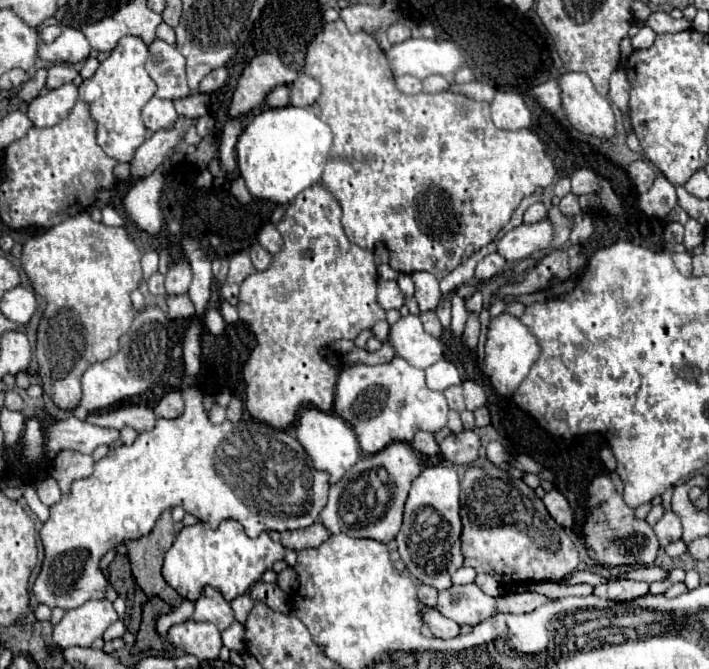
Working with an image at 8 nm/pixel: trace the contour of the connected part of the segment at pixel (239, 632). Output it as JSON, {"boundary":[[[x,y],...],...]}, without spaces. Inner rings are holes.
{"boundary":[[[235,621],[228,629],[221,633],[223,645],[229,650],[235,650],[242,653],[245,649],[244,626]]]}

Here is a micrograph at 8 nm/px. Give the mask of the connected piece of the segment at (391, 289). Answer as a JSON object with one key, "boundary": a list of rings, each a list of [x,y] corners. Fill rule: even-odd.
{"boundary":[[[384,279],[378,281],[378,305],[384,311],[400,309],[404,305],[404,297],[402,297],[396,281],[384,281]]]}

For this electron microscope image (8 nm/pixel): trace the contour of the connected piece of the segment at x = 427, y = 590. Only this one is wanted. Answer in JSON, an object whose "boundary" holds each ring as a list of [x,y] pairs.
{"boundary":[[[420,585],[420,587],[418,587],[418,599],[420,599],[424,605],[434,607],[434,605],[436,605],[436,597],[438,597],[438,591],[436,591],[436,589],[432,589],[432,587],[428,587],[428,585]]]}

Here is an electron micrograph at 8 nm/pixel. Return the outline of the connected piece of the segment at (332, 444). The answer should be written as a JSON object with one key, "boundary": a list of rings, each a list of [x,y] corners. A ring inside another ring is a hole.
{"boundary":[[[304,405],[298,411],[296,419],[296,437],[304,445],[306,453],[312,457],[312,463],[320,471],[328,471],[330,483],[340,481],[340,477],[358,461],[360,457],[360,445],[356,439],[356,433],[348,421],[344,421],[340,415],[332,411],[322,411],[314,405]]]}

